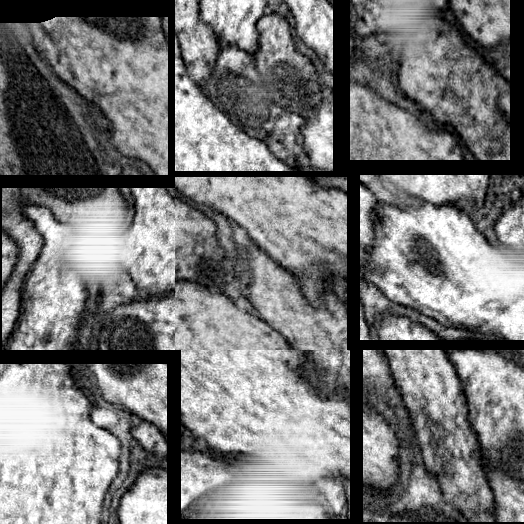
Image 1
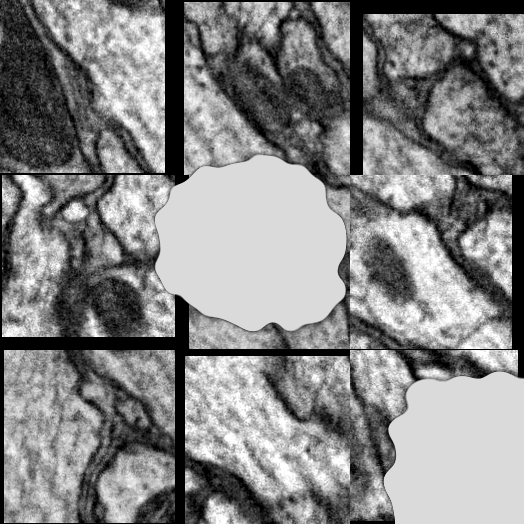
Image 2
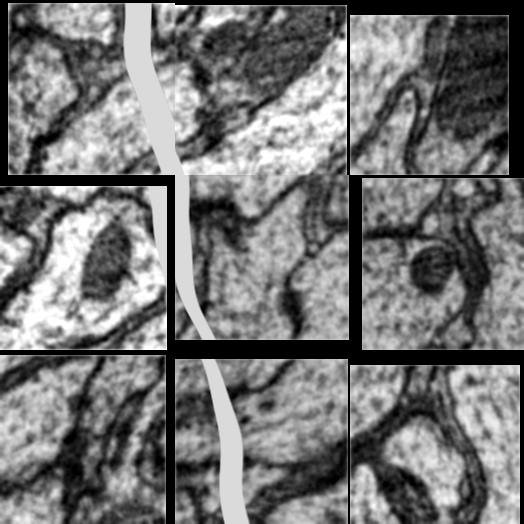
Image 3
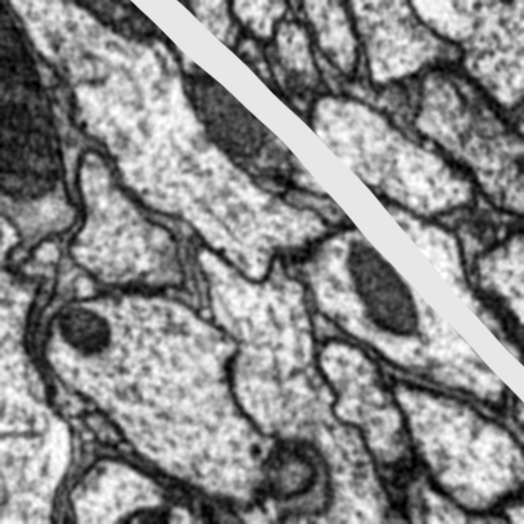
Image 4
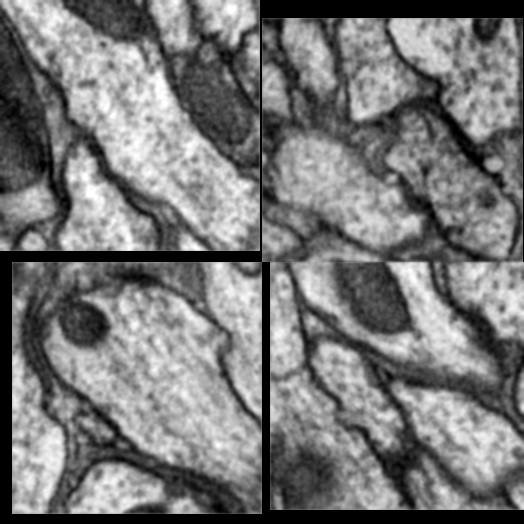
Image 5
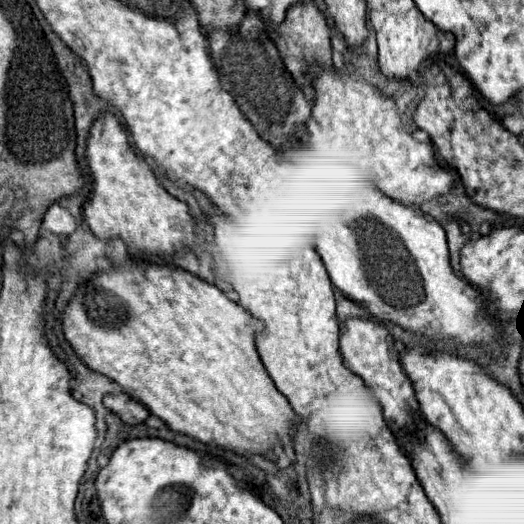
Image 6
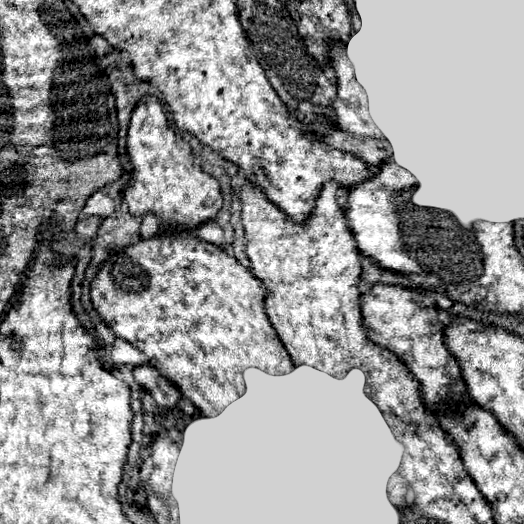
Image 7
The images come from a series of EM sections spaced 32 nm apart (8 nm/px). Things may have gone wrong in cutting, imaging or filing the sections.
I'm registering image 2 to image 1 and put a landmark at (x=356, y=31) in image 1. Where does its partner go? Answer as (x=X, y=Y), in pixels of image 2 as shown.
(x=384, y=73)

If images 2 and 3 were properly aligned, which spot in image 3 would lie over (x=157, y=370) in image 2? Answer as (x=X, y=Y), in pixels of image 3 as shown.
(x=404, y=322)

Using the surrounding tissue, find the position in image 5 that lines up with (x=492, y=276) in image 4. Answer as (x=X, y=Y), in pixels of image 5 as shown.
(x=462, y=280)

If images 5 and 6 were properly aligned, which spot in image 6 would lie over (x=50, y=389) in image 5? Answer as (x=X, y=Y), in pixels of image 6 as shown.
(x=78, y=376)

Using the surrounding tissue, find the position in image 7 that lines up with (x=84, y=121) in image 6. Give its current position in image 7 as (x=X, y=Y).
(x=127, y=112)

